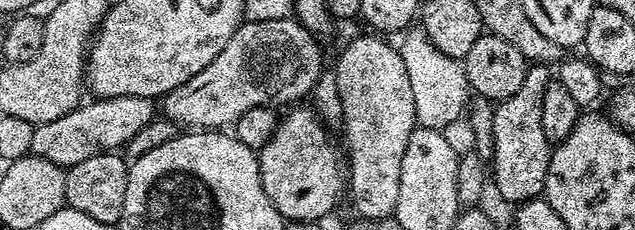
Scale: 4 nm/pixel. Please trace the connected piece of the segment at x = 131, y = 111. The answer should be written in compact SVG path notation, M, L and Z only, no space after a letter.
M95 97L90 101L92 103L80 102L79 106L65 113L65 117L57 117L57 121L38 124L33 133L30 154L41 157L45 161L53 161L53 165L66 169L81 161L89 161L89 157L94 155L106 155L126 148L127 143L133 141L133 137L137 137L137 133L141 133L141 129L145 129L145 125L149 125L149 121L157 117L157 103L154 99L145 101L145 97L109 97L108 99Z

